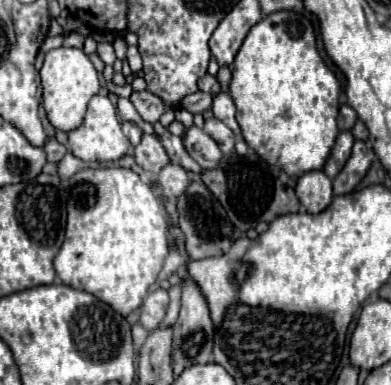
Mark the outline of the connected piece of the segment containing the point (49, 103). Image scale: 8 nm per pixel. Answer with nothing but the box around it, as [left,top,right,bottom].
[40,46,100,132]

